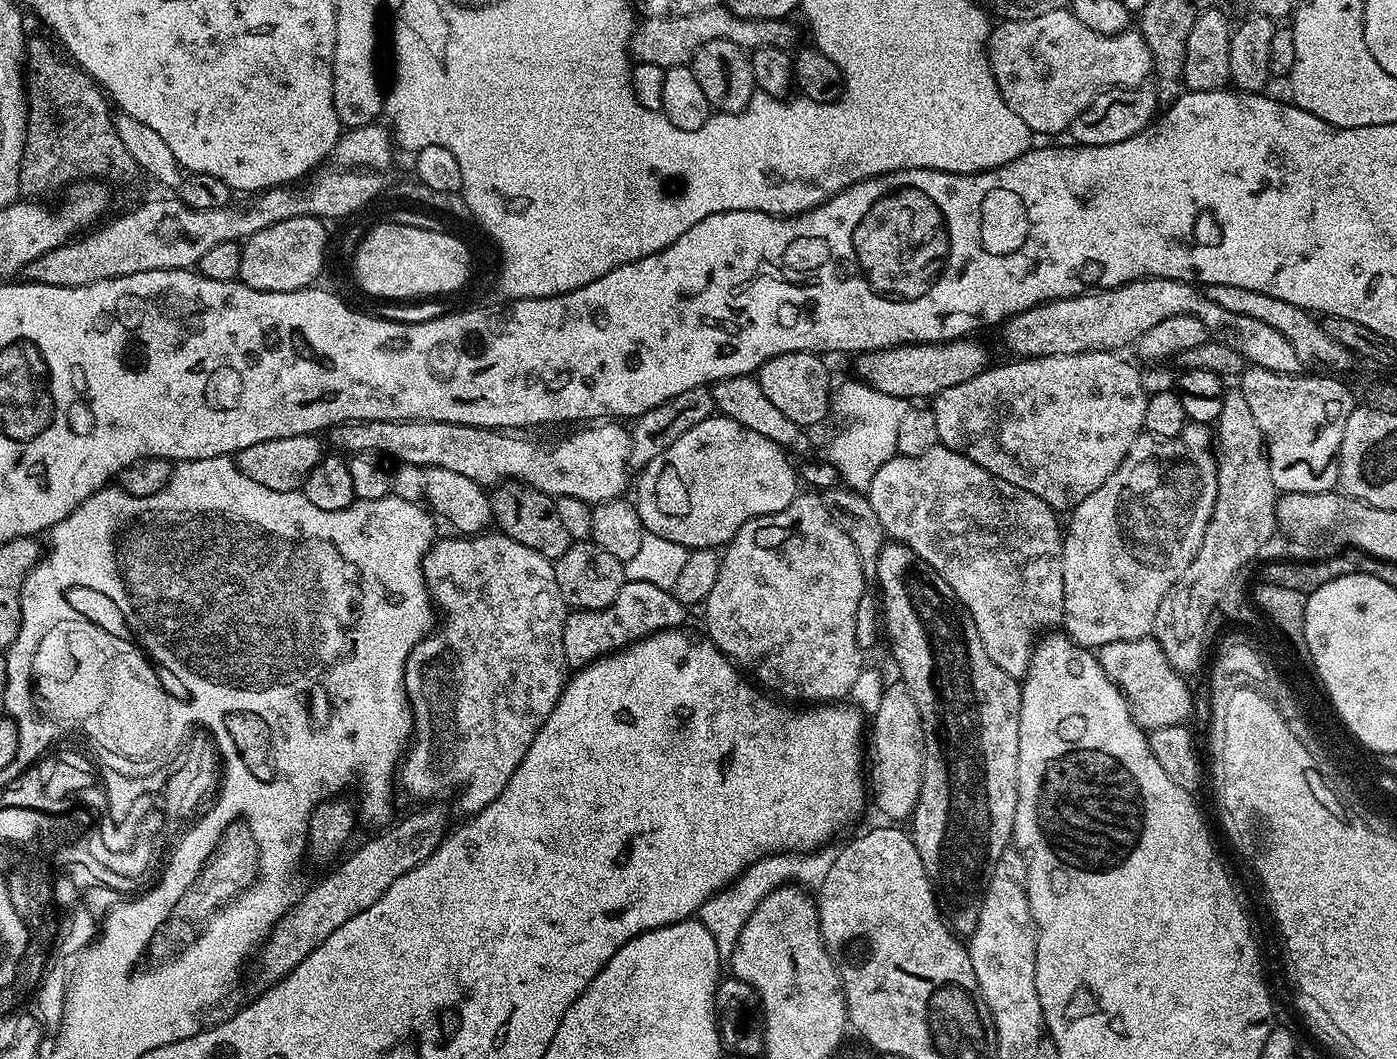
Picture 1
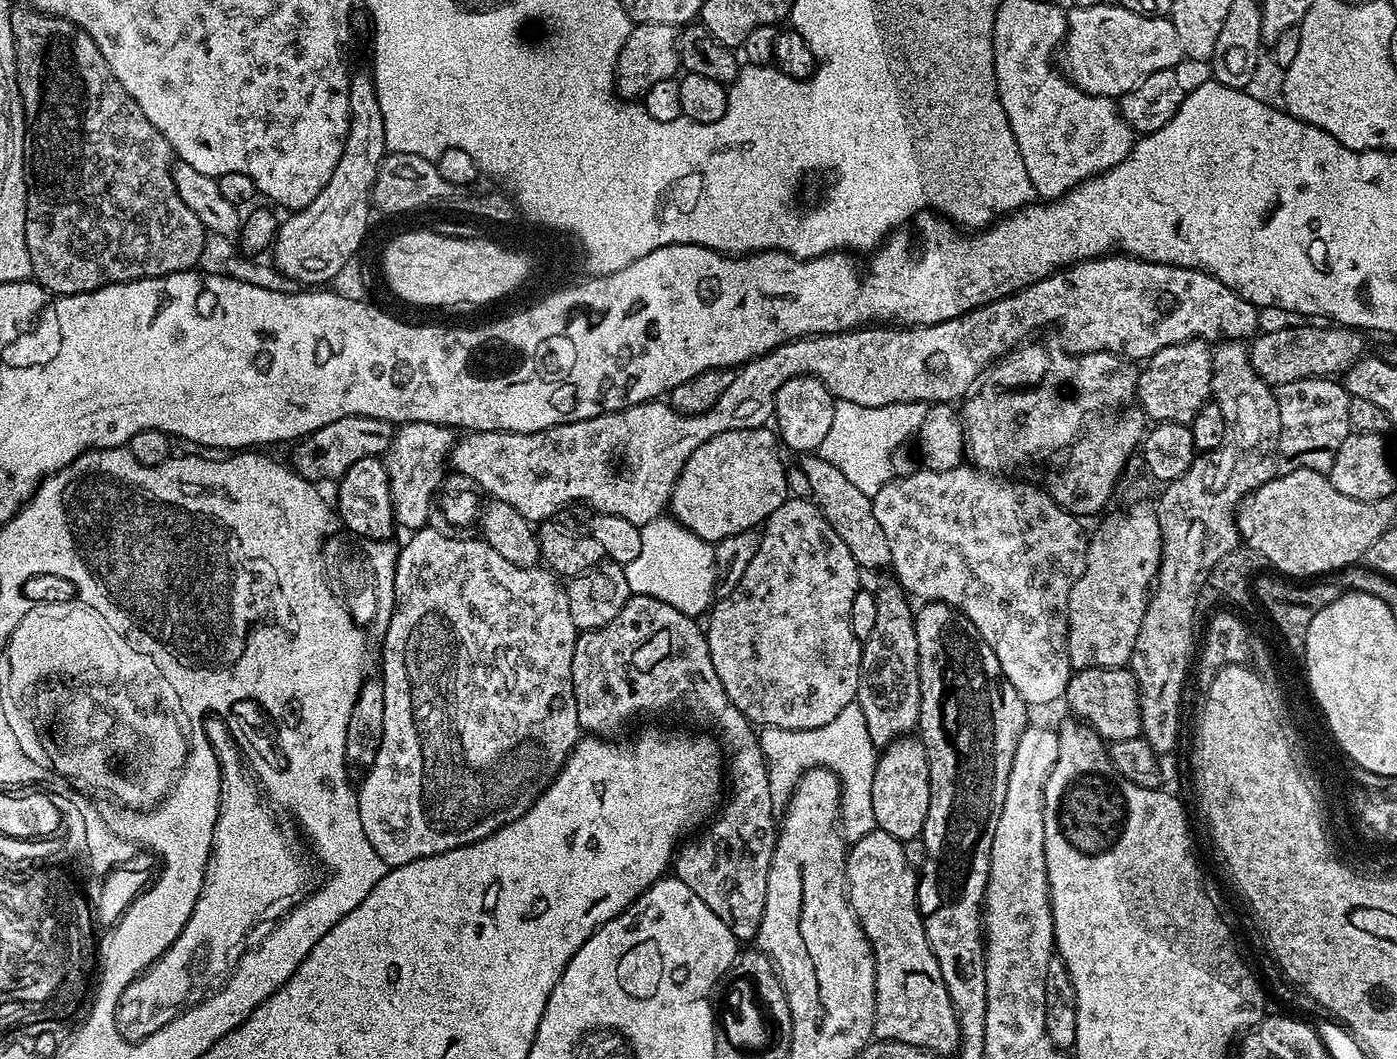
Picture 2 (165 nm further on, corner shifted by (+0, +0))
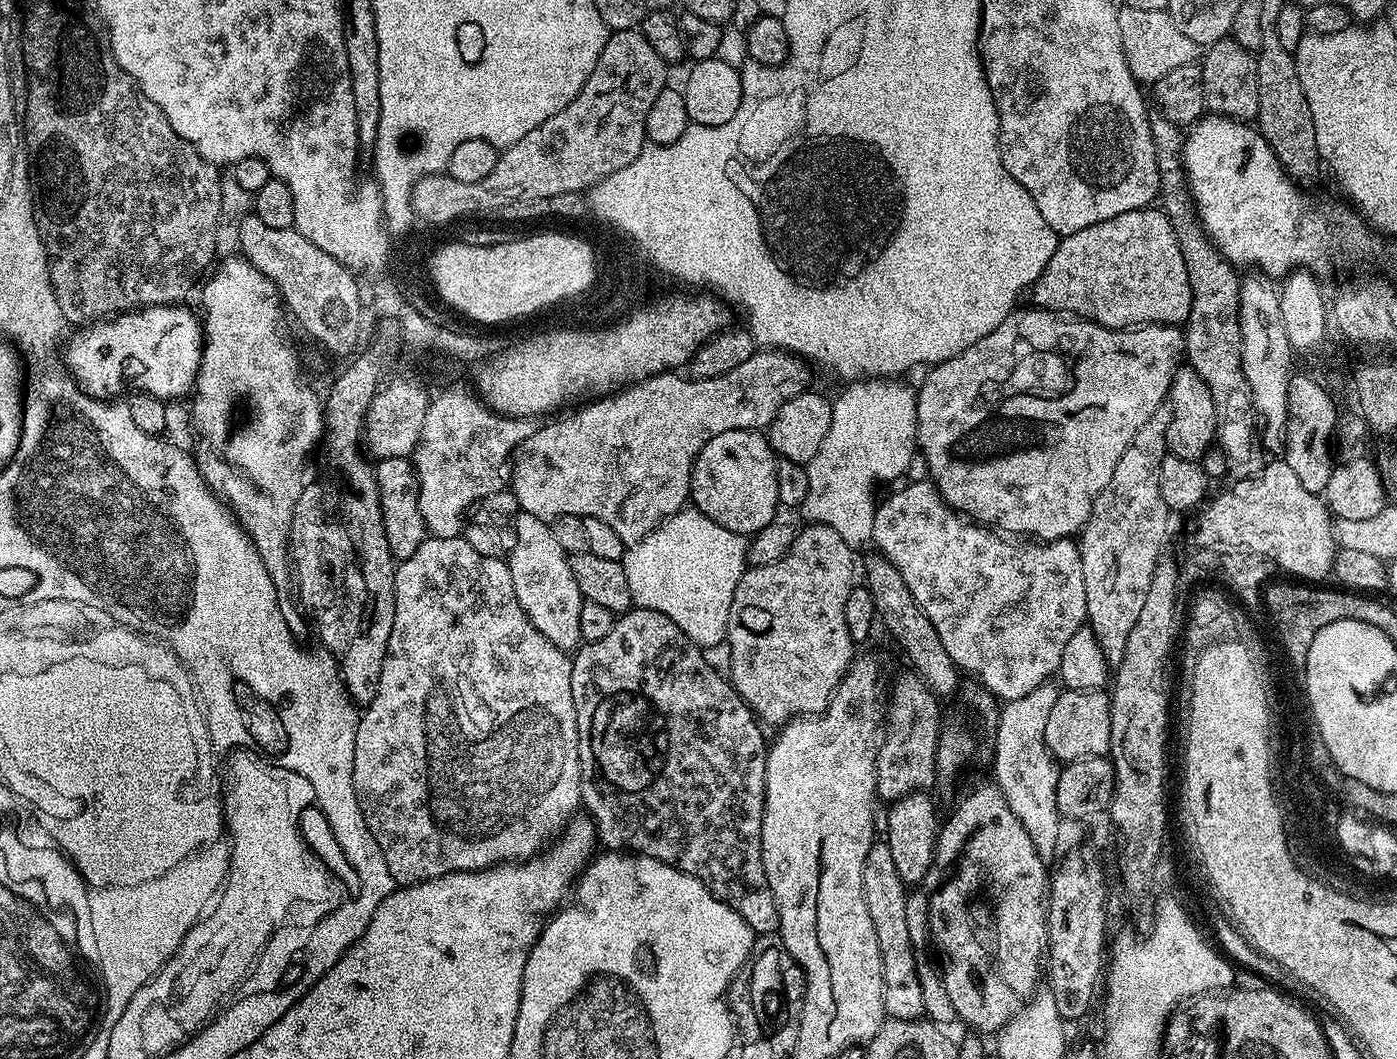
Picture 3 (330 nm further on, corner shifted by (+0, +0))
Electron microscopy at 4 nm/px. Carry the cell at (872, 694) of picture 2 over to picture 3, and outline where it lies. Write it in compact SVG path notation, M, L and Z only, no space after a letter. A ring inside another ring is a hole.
M907 671L893 684L891 681L890 699L886 704L886 731L876 750L876 794L885 802L931 789L931 784L938 780L936 751L942 723L941 701L921 676L915 671Z

